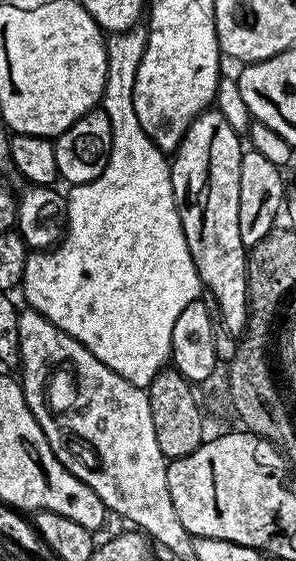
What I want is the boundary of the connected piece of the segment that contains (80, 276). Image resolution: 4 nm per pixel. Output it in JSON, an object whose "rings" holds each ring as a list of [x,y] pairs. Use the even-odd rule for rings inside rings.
{"rings":[[[143,26],[130,28],[128,32],[117,32],[106,37],[107,42],[107,81],[101,101],[101,111],[106,114],[111,123],[111,133],[113,142],[111,143],[111,157],[105,166],[105,170],[97,178],[93,178],[87,184],[76,184],[66,193],[67,201],[67,231],[63,234],[63,239],[53,248],[46,250],[35,250],[27,257],[24,264],[24,274],[21,283],[21,291],[27,299],[26,307],[33,312],[39,312],[53,326],[65,330],[77,342],[84,344],[90,352],[109,370],[121,374],[129,382],[133,382],[139,388],[147,388],[158,372],[163,371],[165,365],[171,359],[171,339],[173,338],[173,322],[181,318],[181,314],[196,303],[195,300],[201,293],[201,281],[197,274],[197,266],[191,257],[189,246],[185,242],[185,234],[181,226],[179,211],[175,205],[175,195],[173,194],[173,182],[171,181],[171,166],[168,157],[154,144],[149,134],[141,128],[141,123],[137,120],[137,114],[133,108],[133,82],[137,82],[137,66],[141,66],[141,58],[147,49],[147,29]]]}

